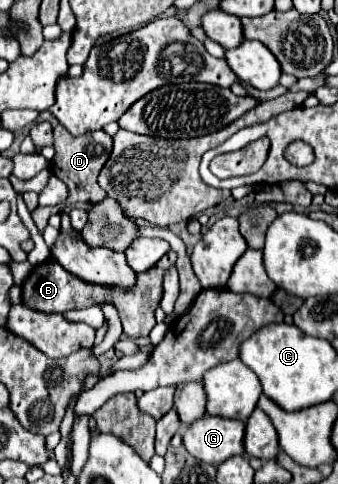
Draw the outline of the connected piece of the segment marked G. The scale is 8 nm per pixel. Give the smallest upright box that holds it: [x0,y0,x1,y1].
[182,414,246,466]

